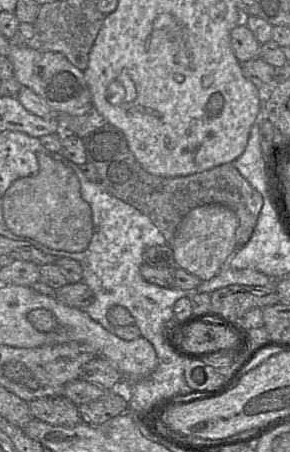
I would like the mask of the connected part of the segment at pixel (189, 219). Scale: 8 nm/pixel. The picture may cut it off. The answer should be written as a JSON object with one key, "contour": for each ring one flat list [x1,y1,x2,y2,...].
{"contour":[[209,204,192,209,178,226,174,239,168,243,173,251,175,266,201,281,207,281,226,267,236,251,236,230,239,221,236,214,221,204]]}

